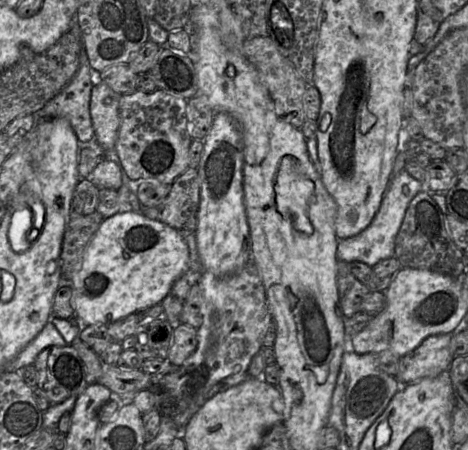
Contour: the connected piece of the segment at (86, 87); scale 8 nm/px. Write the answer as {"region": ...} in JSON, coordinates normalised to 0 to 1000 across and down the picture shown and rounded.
{"region":[[[175,100],[169,149],[154,178],[71,256],[77,264],[141,262],[171,313],[192,313],[201,304],[194,204],[199,189],[214,182],[214,160],[192,147]]]}

